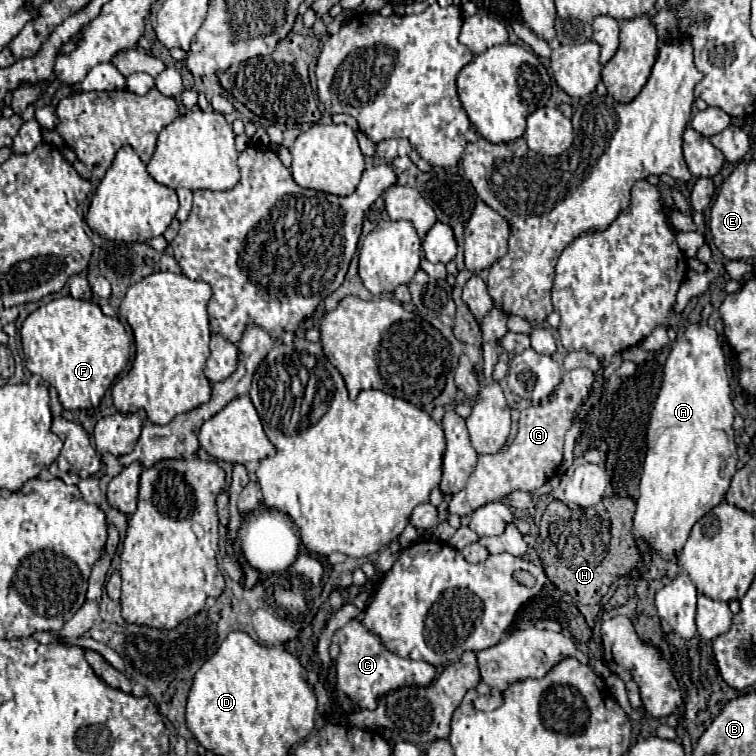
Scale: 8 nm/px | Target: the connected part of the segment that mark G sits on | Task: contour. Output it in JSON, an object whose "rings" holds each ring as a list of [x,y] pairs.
{"rings":[[[574,368],[564,374],[562,382],[558,384],[550,400],[546,400],[546,404],[532,404],[524,408],[518,420],[518,434],[514,436],[508,450],[478,458],[478,466],[472,472],[466,488],[452,496],[448,512],[458,516],[468,516],[476,508],[488,502],[504,502],[508,494],[514,490],[532,492],[540,488],[544,482],[548,482],[556,474],[562,462],[564,434],[572,426],[576,410],[582,406],[582,400],[588,396],[592,382],[594,374],[588,368]]]}

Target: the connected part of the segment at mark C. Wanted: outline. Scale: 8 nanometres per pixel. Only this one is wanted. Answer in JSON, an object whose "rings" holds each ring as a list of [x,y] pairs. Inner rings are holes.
{"rings":[[[350,620],[346,626],[338,628],[332,634],[332,642],[340,646],[340,656],[336,662],[336,672],[338,672],[338,688],[360,708],[372,710],[378,704],[378,698],[388,694],[390,690],[404,688],[404,686],[424,686],[430,684],[436,676],[436,668],[428,662],[414,662],[402,656],[396,656],[390,652],[382,640],[364,628],[360,620]]]}

